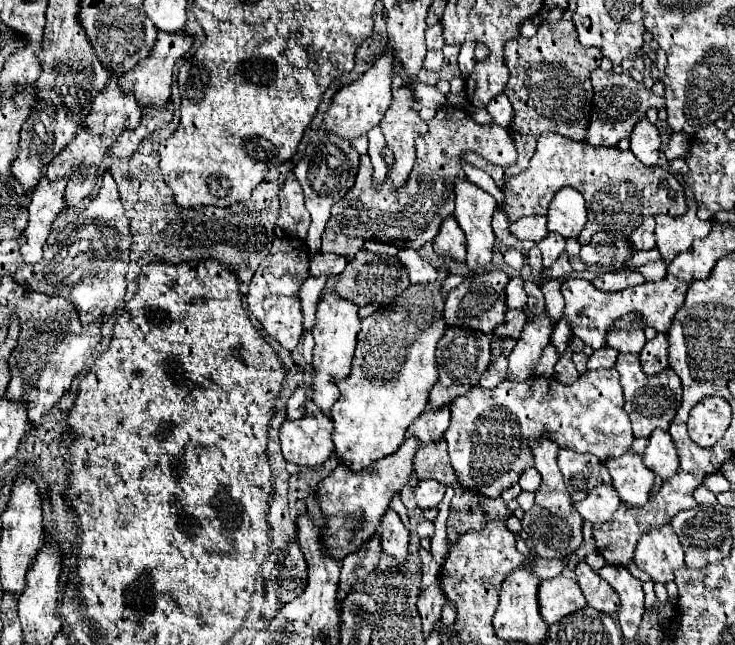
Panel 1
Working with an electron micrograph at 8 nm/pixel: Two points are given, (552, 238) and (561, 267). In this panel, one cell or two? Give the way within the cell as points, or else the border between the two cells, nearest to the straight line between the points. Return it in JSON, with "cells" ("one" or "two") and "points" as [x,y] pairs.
{"cells":"two","points":[[543,269],[550,269],[554,265],[554,262],[558,259],[558,256],[564,251]]}

